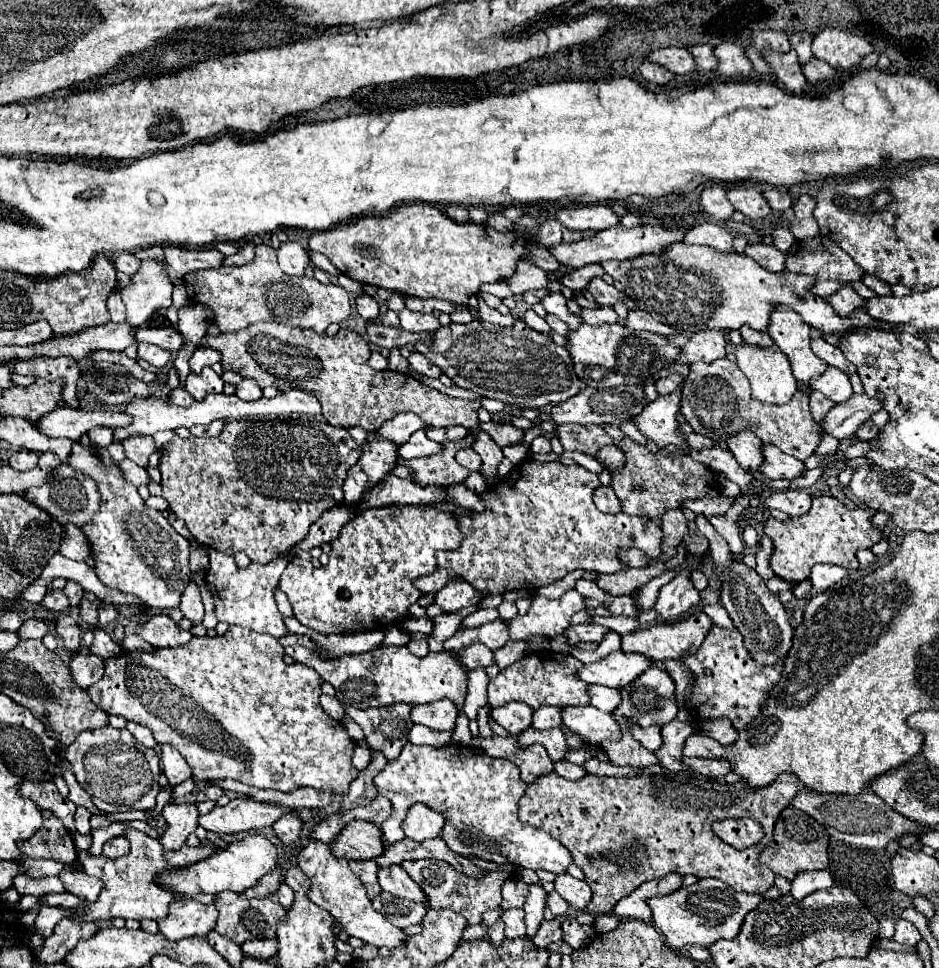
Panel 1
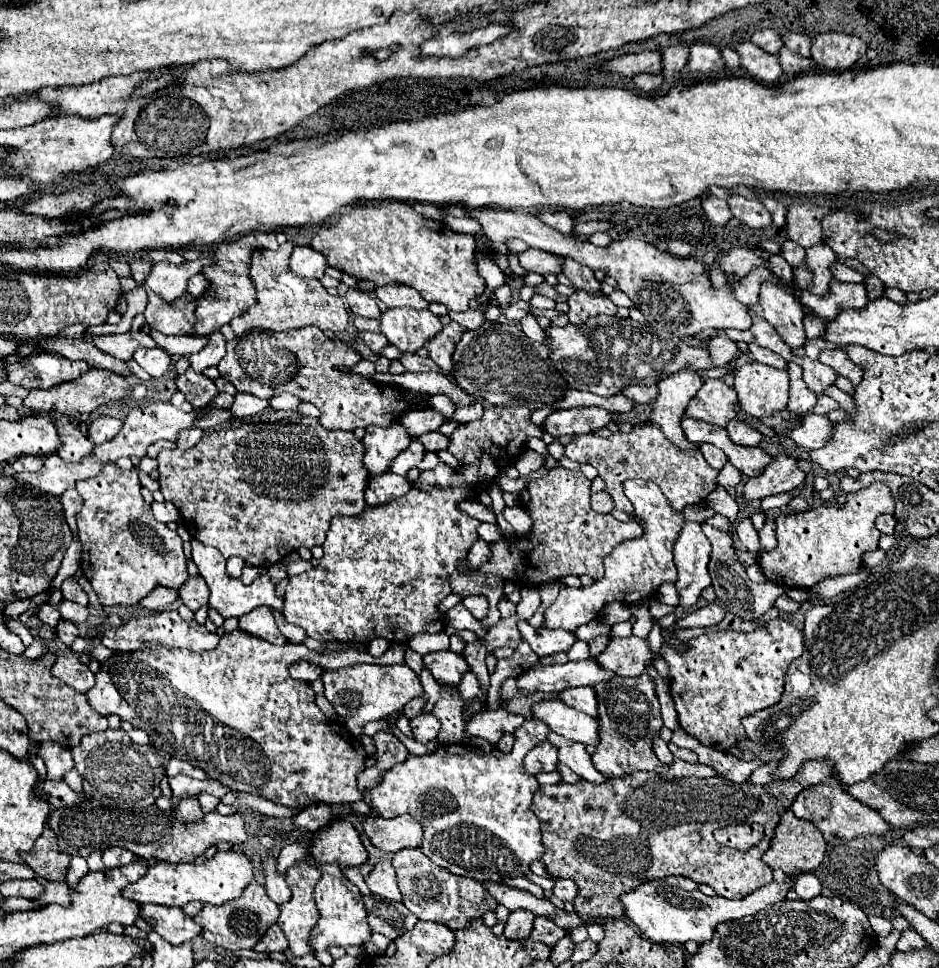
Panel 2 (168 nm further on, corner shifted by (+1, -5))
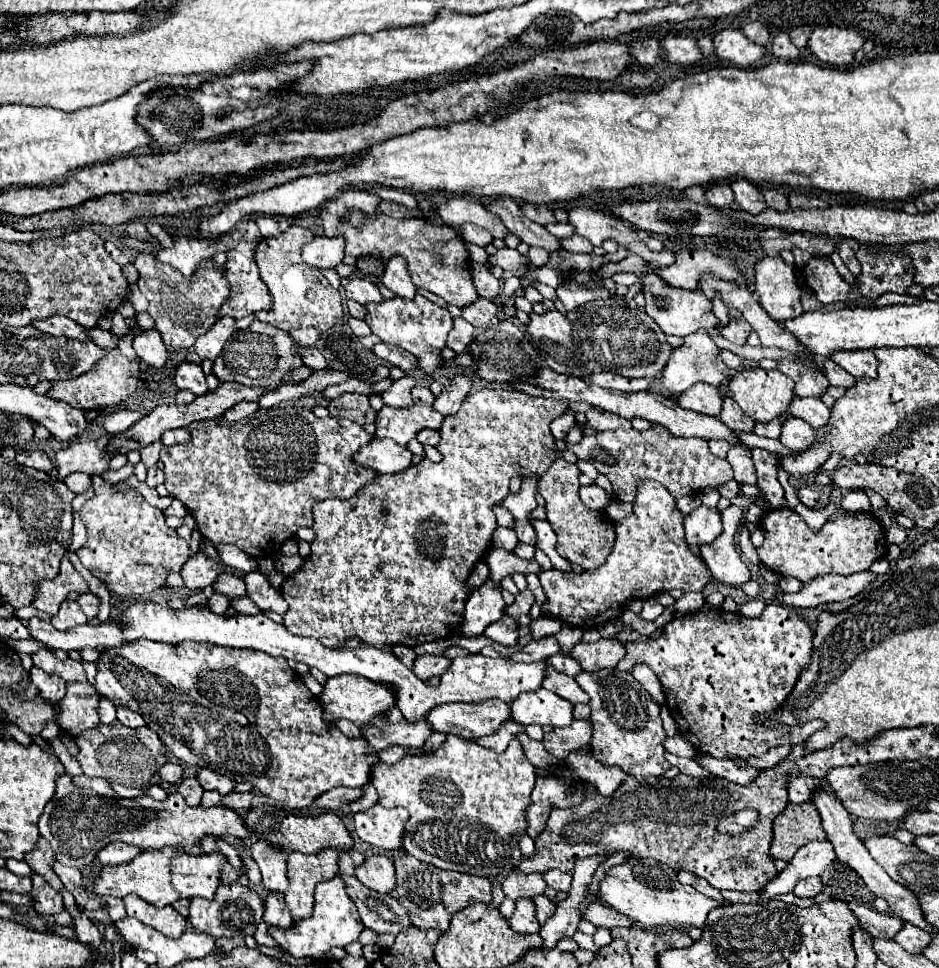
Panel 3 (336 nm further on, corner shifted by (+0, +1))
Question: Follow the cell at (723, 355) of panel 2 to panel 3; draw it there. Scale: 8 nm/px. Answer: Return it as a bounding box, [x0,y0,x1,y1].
[721,319,751,345]

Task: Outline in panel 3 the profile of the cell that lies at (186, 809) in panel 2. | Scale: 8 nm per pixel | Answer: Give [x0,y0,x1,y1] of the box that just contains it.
[179,777,203,807]

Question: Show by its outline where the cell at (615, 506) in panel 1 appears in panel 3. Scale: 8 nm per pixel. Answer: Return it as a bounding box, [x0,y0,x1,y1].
[579,485,611,511]

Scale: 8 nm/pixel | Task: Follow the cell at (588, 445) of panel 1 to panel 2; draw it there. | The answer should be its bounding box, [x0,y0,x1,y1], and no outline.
[564,421,718,513]

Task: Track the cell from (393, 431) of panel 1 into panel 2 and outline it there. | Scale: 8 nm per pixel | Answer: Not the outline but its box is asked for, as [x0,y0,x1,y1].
[400,409,446,439]

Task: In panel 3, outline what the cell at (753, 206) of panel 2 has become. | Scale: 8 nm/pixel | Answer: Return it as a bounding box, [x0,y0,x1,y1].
[731,179,767,215]

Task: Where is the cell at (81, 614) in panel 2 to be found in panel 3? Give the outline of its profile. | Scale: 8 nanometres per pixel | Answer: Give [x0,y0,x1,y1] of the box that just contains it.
[77,593,99,619]

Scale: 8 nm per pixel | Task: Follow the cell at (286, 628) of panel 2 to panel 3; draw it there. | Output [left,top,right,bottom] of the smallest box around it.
[245,571,287,615]

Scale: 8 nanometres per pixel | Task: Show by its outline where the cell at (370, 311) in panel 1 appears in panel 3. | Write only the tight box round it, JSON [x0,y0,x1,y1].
[345,277,383,305]

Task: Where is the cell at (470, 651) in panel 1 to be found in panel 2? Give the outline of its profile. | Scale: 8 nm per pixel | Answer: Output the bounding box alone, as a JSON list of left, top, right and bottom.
[424,651,470,685]

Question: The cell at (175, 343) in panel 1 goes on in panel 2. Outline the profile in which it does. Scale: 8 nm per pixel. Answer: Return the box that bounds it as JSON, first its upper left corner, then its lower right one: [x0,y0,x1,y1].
[92,331,156,361]

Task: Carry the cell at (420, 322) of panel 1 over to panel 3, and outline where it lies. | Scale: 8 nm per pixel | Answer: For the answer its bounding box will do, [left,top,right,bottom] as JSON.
[365,295,453,373]

